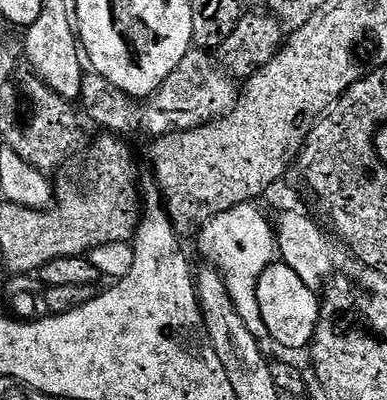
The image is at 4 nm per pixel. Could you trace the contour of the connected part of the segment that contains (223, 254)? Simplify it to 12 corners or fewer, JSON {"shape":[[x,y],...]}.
{"shape":[[243,204],[203,225],[200,244],[238,314],[265,335],[258,282],[278,249],[273,225]]}

